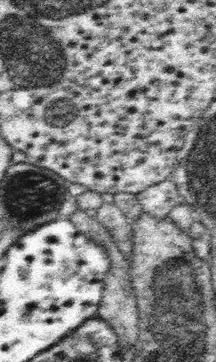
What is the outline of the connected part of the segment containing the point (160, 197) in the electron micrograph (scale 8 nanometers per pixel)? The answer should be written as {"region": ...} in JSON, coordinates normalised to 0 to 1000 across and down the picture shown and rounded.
{"region":[[[796,492],[690,514],[676,525],[644,530],[630,547],[657,566],[662,586],[681,586],[722,602],[773,602],[778,586],[806,569],[861,561],[852,547],[833,544]]]}

